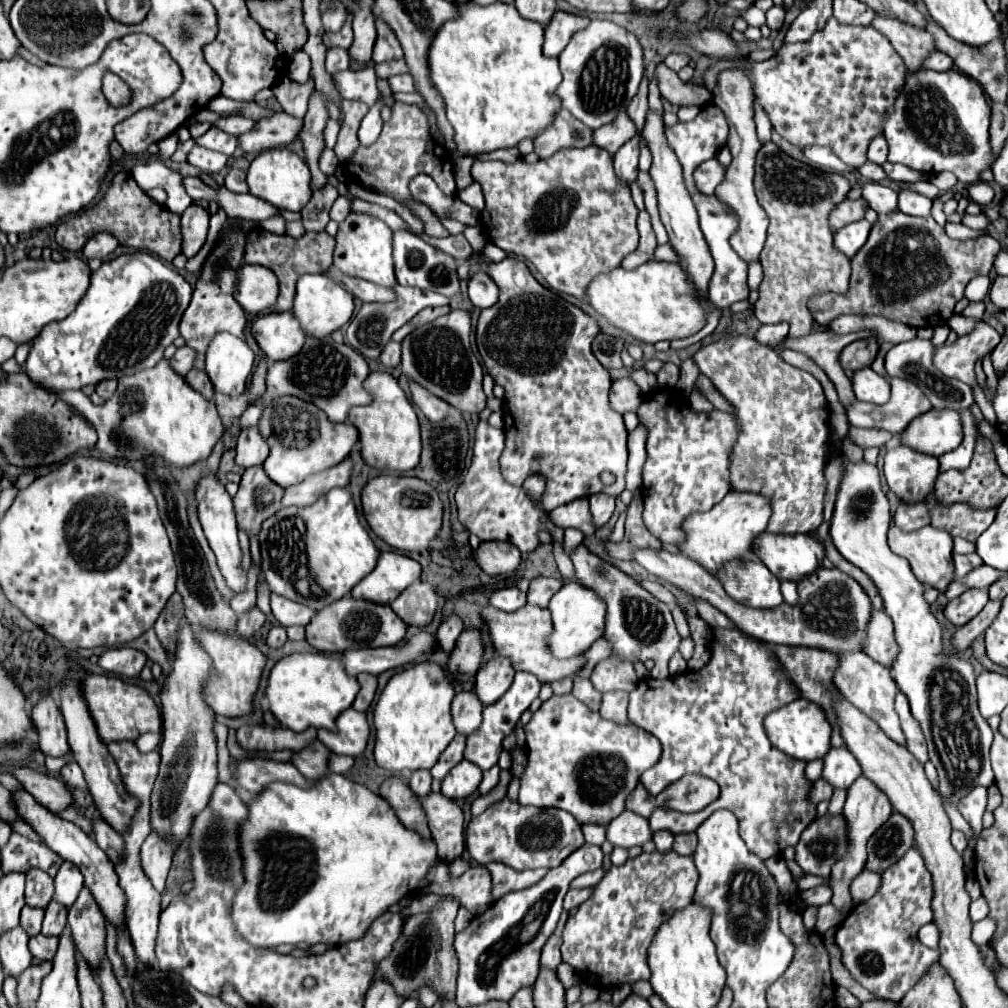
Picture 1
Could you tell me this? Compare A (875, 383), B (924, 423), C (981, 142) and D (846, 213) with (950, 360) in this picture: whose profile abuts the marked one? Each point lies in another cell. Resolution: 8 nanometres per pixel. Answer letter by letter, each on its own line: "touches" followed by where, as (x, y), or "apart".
A: apart
B: apart
C: apart
D: apart

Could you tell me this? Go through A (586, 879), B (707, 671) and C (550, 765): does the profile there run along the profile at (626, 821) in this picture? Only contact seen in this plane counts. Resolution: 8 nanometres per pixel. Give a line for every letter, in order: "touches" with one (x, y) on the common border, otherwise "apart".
A: apart
B: touches (649, 825)
C: touches (615, 817)

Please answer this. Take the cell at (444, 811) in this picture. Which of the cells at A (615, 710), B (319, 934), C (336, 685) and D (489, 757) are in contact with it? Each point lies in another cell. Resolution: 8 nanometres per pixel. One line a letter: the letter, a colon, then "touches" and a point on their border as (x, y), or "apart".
A: apart
B: touches (436, 847)
C: apart
D: apart

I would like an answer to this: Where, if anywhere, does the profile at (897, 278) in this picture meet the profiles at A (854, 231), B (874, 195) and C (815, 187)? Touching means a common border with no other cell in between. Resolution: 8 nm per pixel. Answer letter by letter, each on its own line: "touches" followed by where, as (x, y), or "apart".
A: touches (865, 243)
B: touches (889, 213)
C: touches (829, 291)

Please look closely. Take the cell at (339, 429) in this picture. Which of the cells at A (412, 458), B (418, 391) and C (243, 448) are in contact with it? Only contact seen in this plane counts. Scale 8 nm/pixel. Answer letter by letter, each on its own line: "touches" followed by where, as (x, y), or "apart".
A: touches (355, 428)
B: apart
C: touches (265, 442)

